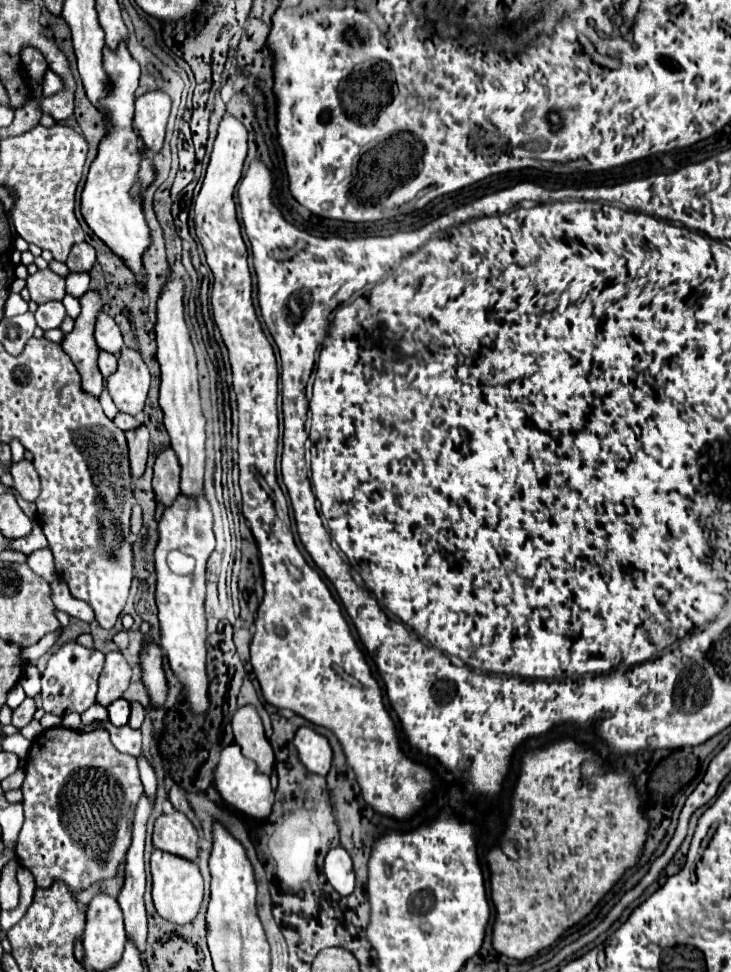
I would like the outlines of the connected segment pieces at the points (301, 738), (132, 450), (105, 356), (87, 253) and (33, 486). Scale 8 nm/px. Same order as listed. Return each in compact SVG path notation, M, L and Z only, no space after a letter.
M298 728L294 736L294 746L298 750L300 762L314 774L326 776L332 762L332 750L324 736L314 732L312 728Z
M146 426L126 432L126 440L128 440L130 474L134 480L144 474L144 466L146 466L146 458L148 458L148 430L146 430Z
M100 350L100 356L98 356L98 368L100 368L100 372L102 372L104 378L108 378L112 372L116 372L116 364L118 364L118 360L116 360L114 354Z
M82 242L82 244L76 244L76 248L72 248L72 252L66 260L66 266L70 268L70 272L90 272L94 262L96 262L94 248L90 244Z
M22 460L18 464L12 464L10 468L10 474L14 478L14 488L16 492L28 500L28 502L34 502L40 494L40 478L38 478L38 472L34 470L32 462L28 460Z

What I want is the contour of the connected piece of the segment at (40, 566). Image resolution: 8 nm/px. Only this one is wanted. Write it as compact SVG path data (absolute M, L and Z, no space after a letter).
M42 548L42 550L36 550L28 556L28 566L38 574L38 576L44 576L48 582L52 582L56 578L56 572L54 572L54 560L52 560L52 552L50 548Z

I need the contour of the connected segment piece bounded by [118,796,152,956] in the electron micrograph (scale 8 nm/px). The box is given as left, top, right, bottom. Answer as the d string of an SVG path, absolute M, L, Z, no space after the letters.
M142 796L138 808L136 808L136 818L134 818L134 836L132 836L132 846L126 854L126 882L124 888L118 896L118 904L122 908L122 916L124 916L124 926L126 926L126 938L140 950L140 956L144 956L146 952L146 910L144 910L144 884L146 884L146 876L144 876L144 836L146 836L146 820L152 812L152 806L148 802L146 796Z

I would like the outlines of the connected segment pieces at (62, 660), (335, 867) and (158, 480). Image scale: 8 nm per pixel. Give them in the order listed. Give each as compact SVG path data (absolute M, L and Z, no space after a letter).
M78 642L64 644L48 662L46 672L42 674L42 708L48 714L64 716L70 712L82 714L86 708L96 704L98 676L104 666L104 654L98 650L88 650Z
M336 846L328 852L324 870L326 870L328 882L334 886L334 890L338 894L342 894L342 896L352 894L354 882L356 882L354 870L352 870L352 860L350 860L350 854L342 846Z
M170 446L164 448L156 456L152 486L154 486L156 498L164 506L170 506L176 500L176 496L180 494L180 462Z

